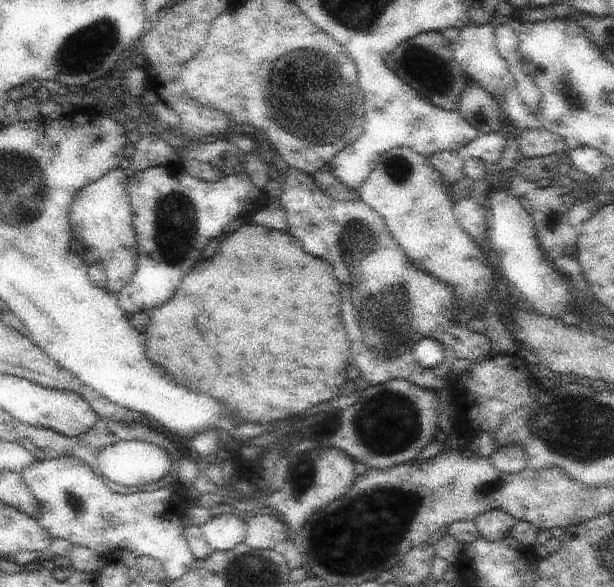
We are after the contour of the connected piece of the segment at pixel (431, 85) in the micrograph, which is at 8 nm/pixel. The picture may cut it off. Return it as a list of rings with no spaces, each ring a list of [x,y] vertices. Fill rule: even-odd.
[[[441,32],[421,33],[403,41],[393,51],[398,61],[398,77],[401,77],[416,92],[428,98],[435,106],[445,110],[458,110],[462,92],[469,81],[462,66],[454,59],[452,42]]]

